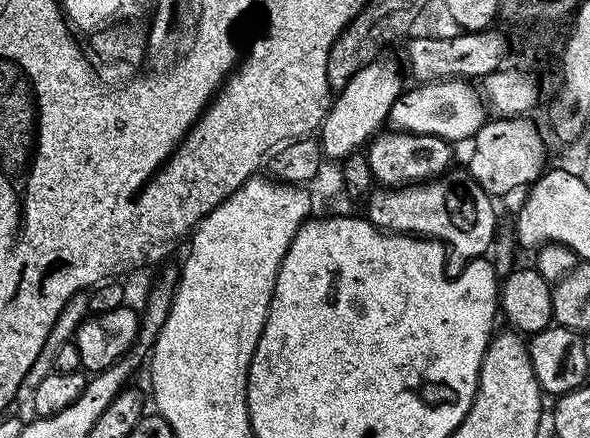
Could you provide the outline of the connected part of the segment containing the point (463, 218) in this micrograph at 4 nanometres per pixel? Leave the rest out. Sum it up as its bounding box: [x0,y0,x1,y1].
[366,171,498,261]

